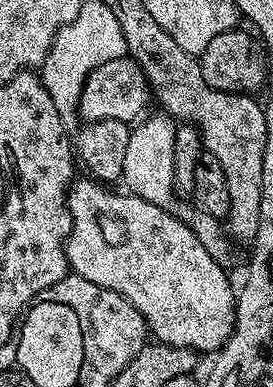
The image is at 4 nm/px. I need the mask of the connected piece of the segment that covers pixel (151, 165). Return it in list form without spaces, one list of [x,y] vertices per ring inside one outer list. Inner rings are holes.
[[[158,116],[159,117],[151,117],[148,121],[145,121],[146,119],[140,120],[138,124],[132,128],[131,134],[129,135],[129,147],[125,151],[125,167],[123,168],[123,176],[121,178],[122,184],[127,184],[124,185],[126,192],[130,193],[132,197],[140,197],[141,199],[145,199],[145,203],[153,203],[162,209],[170,209],[171,214],[177,219],[181,219],[191,228],[193,235],[197,235],[197,240],[201,242],[201,247],[205,247],[205,251],[209,251],[209,255],[213,255],[213,259],[218,265],[224,267],[230,266],[231,245],[233,246],[233,241],[225,228],[224,222],[220,220],[220,218],[203,212],[202,209],[196,207],[194,204],[188,203],[188,205],[186,205],[186,203],[183,202],[186,200],[177,199],[175,180],[173,179],[173,143],[175,142],[177,125],[170,116]]]

